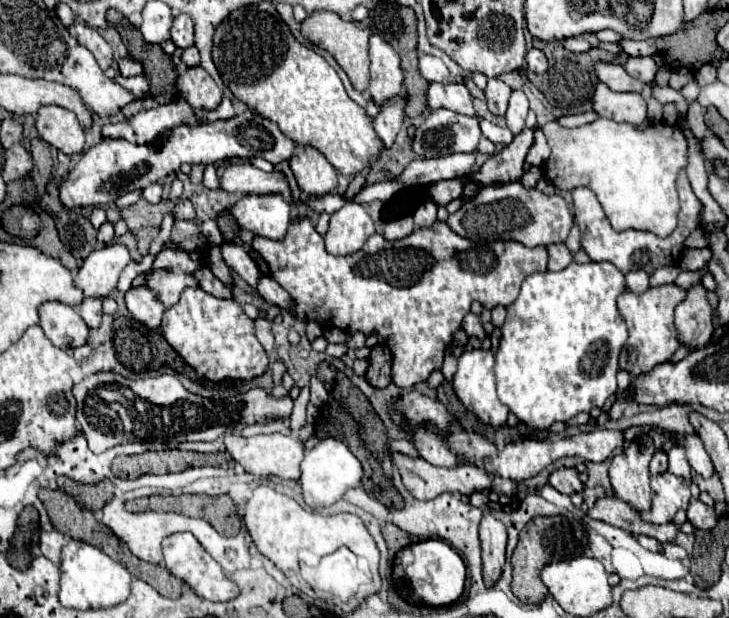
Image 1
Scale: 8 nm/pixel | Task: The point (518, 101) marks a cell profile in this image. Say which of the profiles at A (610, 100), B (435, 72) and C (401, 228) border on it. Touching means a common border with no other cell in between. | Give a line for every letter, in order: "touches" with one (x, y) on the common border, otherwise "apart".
A: apart
B: apart
C: apart

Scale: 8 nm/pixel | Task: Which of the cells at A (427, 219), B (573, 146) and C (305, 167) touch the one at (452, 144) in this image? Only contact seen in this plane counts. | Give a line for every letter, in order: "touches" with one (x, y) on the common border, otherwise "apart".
A: apart
B: apart
C: apart

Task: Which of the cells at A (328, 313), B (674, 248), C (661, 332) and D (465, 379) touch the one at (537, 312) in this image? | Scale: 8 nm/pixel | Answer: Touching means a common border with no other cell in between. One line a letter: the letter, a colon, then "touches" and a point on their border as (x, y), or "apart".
A: touches (523, 280)
B: touches (609, 262)
C: touches (626, 327)
D: touches (496, 385)

